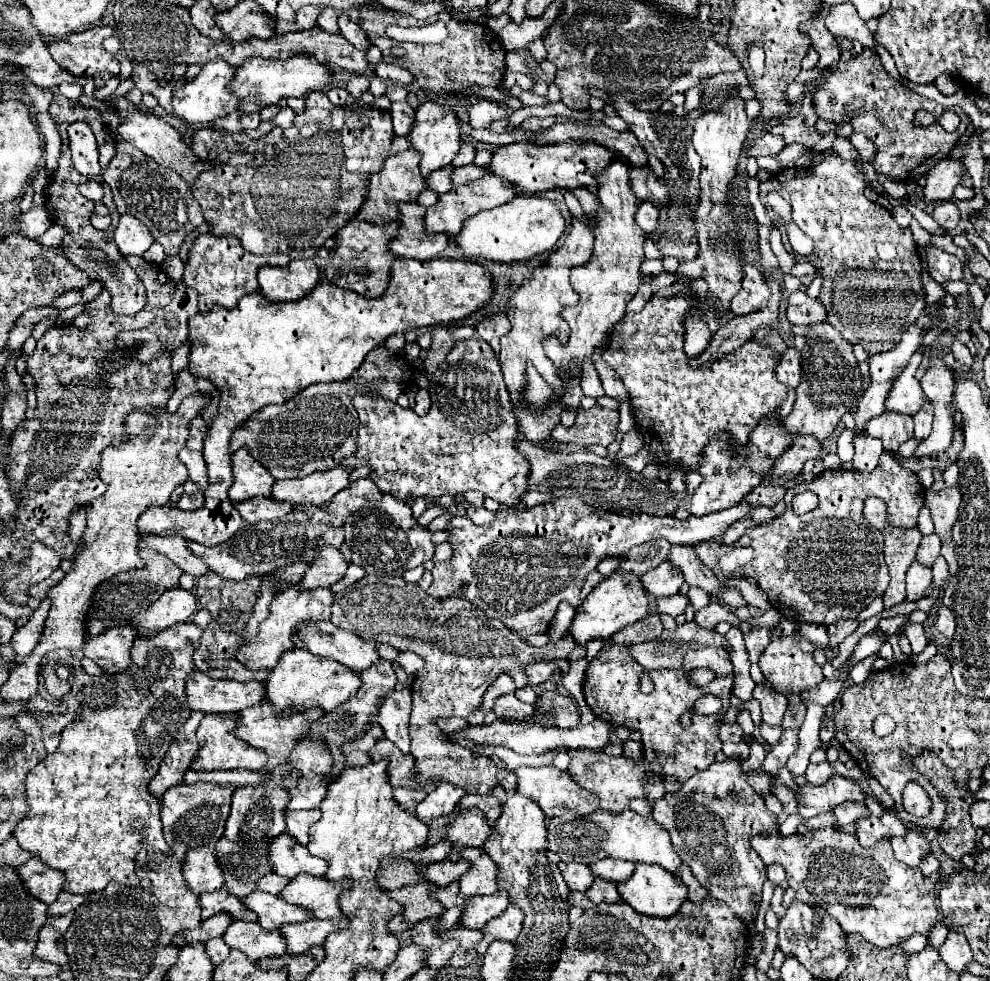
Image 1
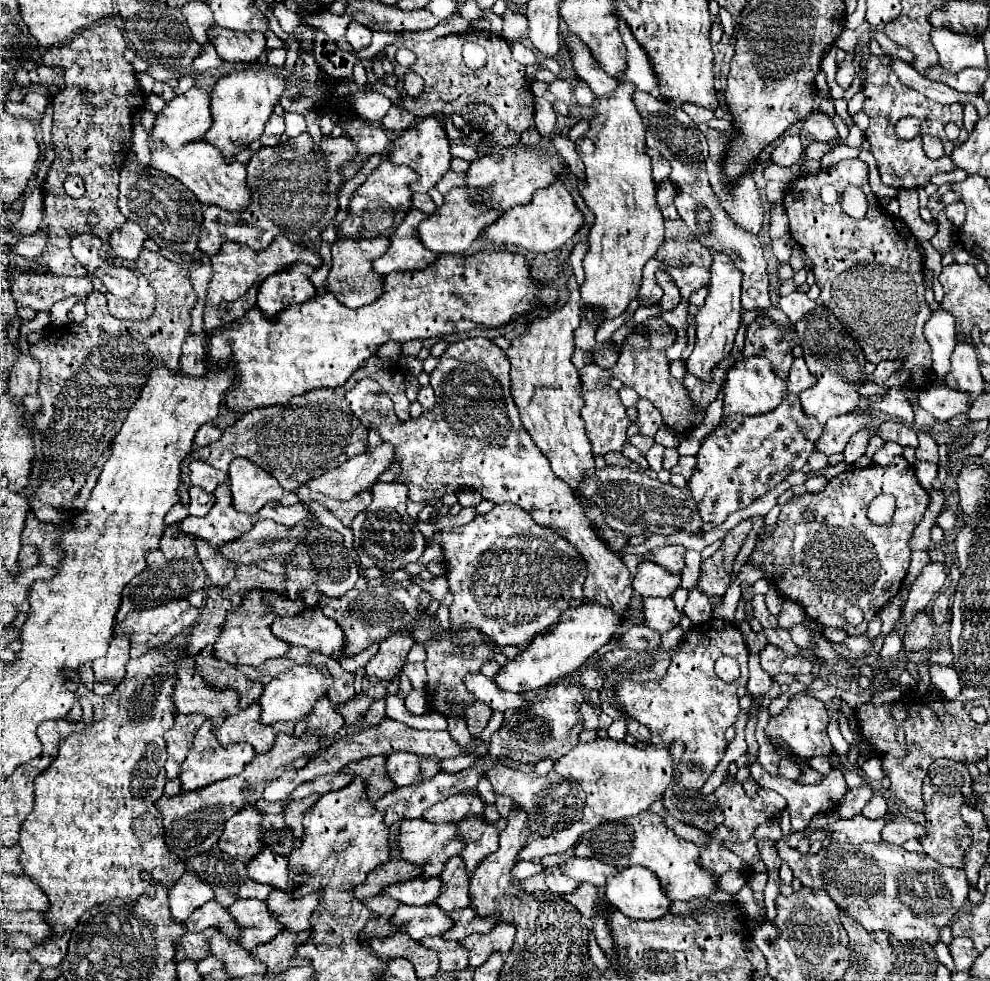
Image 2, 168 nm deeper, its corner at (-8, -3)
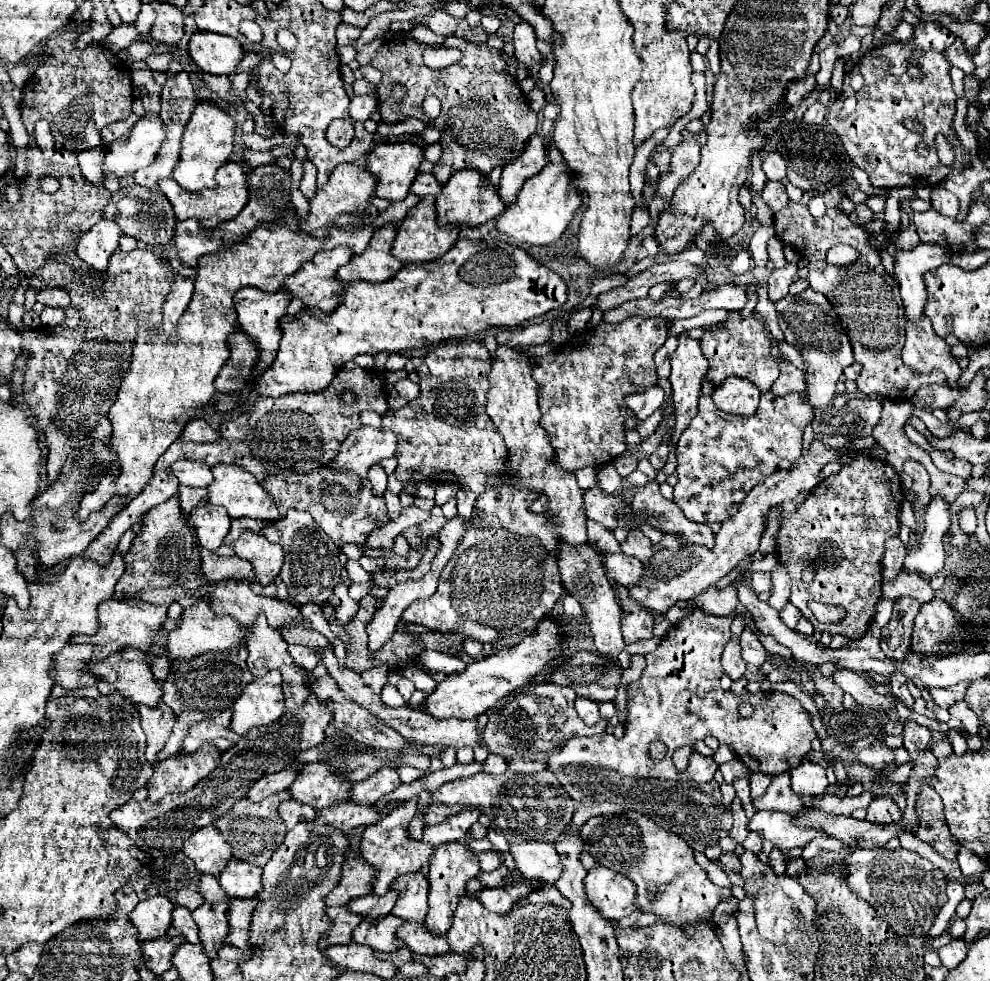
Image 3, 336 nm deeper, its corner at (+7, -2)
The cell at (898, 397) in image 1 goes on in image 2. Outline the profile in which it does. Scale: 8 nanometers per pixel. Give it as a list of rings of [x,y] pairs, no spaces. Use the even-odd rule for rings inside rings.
[[[927,386],[919,392],[919,406],[927,410],[933,418],[947,422],[961,412],[969,410],[967,394],[955,392],[947,386]]]

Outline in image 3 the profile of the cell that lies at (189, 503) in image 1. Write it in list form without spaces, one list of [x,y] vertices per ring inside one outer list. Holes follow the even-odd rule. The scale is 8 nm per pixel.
[[[180,485],[178,495],[180,495],[180,507],[182,507],[182,511],[184,511],[186,515],[190,515],[192,509],[194,509],[196,505],[200,505],[200,503],[206,499],[206,489]]]

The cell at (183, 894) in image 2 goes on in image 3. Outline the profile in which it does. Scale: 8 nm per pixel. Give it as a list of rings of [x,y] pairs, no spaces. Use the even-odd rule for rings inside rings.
[[[162,895],[140,901],[130,913],[130,923],[136,927],[138,939],[152,941],[164,937],[172,921],[172,907],[174,901]]]

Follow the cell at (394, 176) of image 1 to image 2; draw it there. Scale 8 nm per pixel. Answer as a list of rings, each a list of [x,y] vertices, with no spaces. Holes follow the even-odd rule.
[[[389,160],[381,162],[379,168],[353,192],[349,202],[349,218],[345,220],[345,234],[361,234],[361,236],[389,236],[395,232],[399,222],[403,220],[405,212],[411,208],[411,182],[417,176],[407,166],[391,164]]]

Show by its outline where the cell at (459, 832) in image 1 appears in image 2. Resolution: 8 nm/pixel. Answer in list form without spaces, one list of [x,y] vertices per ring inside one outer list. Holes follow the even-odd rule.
[[[425,818],[405,820],[401,824],[401,856],[413,864],[427,864],[423,876],[439,876],[447,858],[463,850],[465,840],[459,834],[459,822],[431,824]]]

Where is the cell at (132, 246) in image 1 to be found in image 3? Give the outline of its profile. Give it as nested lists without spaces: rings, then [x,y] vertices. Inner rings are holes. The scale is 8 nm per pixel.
[[[102,219],[92,229],[82,233],[82,237],[76,245],[76,255],[82,261],[86,261],[90,267],[104,271],[108,267],[110,255],[118,249],[120,235],[122,235],[122,231],[114,221]]]

